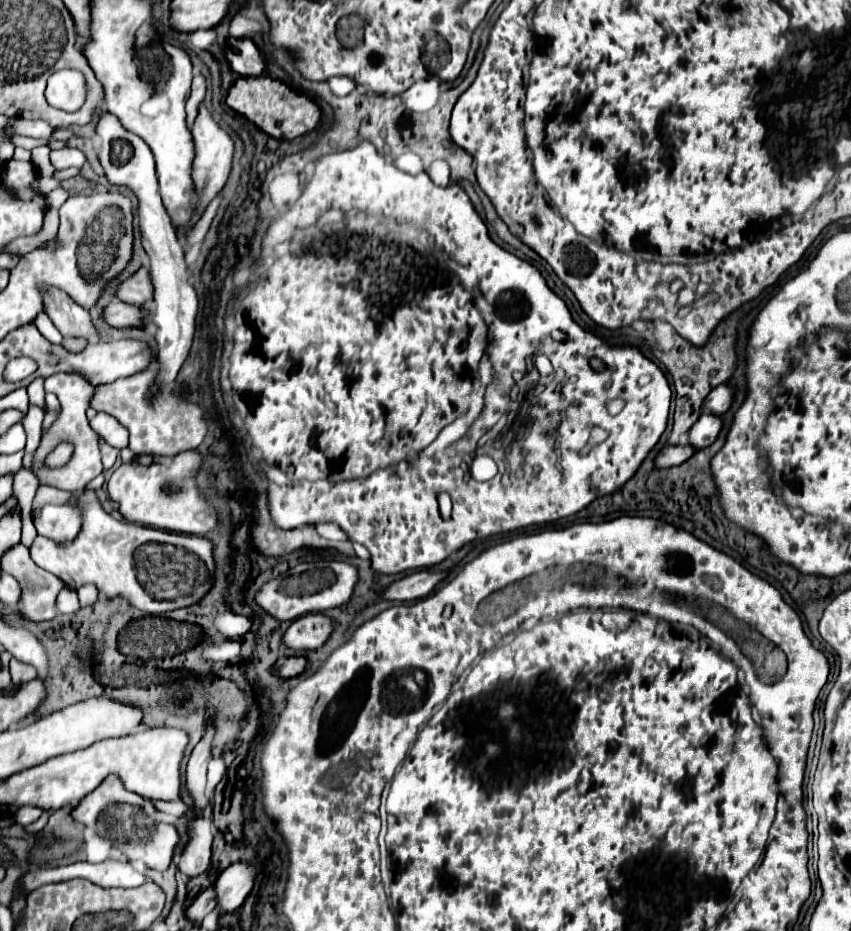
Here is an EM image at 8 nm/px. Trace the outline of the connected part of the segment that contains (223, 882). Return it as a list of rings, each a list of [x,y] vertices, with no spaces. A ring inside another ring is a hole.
[[[234,863],[222,873],[218,873],[214,881],[216,901],[218,901],[218,915],[234,913],[244,903],[246,895],[254,885],[256,869],[246,863]]]

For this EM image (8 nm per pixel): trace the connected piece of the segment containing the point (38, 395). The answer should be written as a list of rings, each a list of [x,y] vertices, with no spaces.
[[[36,379],[28,385],[28,401],[30,405],[40,407],[46,413],[46,405],[44,405],[44,391],[42,391],[42,379]]]

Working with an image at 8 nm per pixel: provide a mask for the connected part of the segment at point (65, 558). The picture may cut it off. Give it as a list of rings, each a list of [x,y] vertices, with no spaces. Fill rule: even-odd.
[[[82,491],[82,497],[78,497],[74,505],[82,505],[82,515],[84,515],[82,533],[76,537],[76,541],[70,545],[54,545],[54,541],[46,537],[36,537],[30,549],[30,555],[36,561],[36,565],[60,577],[70,589],[78,589],[80,585],[94,583],[100,593],[106,593],[106,597],[122,595],[130,601],[130,605],[150,615],[160,615],[180,607],[190,607],[198,603],[202,595],[210,589],[212,583],[210,573],[214,569],[214,563],[212,563],[212,543],[206,537],[168,533],[162,529],[152,529],[128,521],[116,521],[102,509],[94,491]]]

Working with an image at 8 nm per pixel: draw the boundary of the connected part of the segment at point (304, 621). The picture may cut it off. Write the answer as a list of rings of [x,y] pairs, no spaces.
[[[304,615],[284,631],[282,641],[294,651],[318,649],[332,633],[332,621],[324,615]]]

